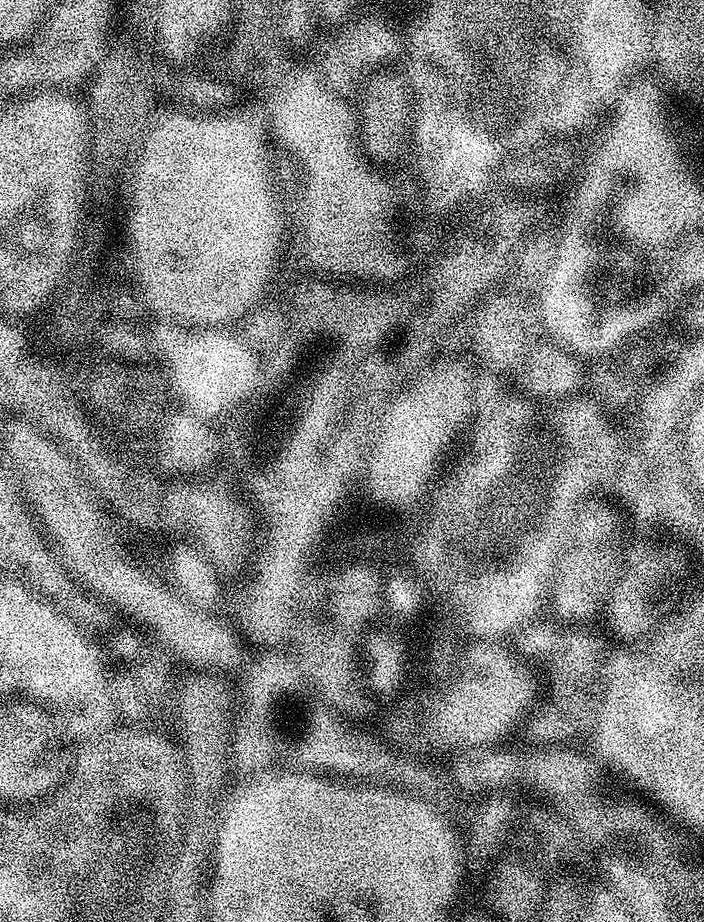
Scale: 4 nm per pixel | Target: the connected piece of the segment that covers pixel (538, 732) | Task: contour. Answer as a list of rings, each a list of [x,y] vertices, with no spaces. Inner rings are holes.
[[[533,623],[531,626],[525,627],[519,633],[520,636],[520,652],[519,655],[525,661],[533,660],[536,664],[544,667],[544,672],[548,675],[548,701],[544,705],[541,703],[539,707],[531,713],[528,724],[528,736],[540,746],[564,746],[575,736],[580,736],[584,732],[584,727],[589,727],[590,721],[594,716],[594,697],[598,692],[598,685],[602,680],[602,656],[600,660],[600,644],[591,636],[590,633],[584,632],[580,626],[556,626],[560,628],[551,628],[548,624]]]

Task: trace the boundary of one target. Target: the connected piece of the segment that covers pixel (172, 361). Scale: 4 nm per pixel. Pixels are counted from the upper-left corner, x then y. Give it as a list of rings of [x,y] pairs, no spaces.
[[[160,322],[150,335],[151,347],[166,369],[175,395],[177,392],[199,416],[227,417],[257,391],[262,379],[262,360],[237,333],[236,336],[220,326],[198,328],[175,322]]]

